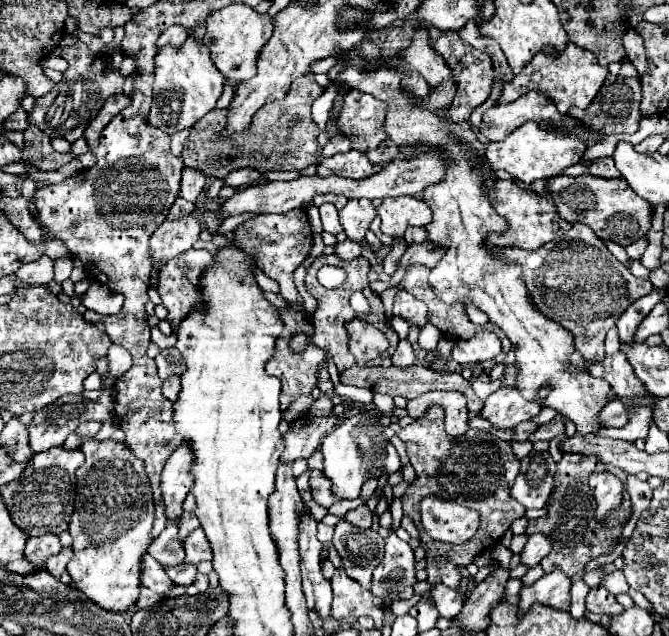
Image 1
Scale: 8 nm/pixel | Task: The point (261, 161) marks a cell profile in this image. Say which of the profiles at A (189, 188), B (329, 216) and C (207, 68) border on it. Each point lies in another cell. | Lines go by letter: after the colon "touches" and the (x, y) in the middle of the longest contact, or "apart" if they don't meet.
A: touches (198, 171)
B: apart
C: touches (202, 118)

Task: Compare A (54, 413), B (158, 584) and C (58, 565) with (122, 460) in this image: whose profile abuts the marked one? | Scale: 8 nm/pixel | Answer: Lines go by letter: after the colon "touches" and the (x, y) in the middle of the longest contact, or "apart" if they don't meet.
A: touches (87, 421)
B: touches (139, 568)
C: touches (66, 565)

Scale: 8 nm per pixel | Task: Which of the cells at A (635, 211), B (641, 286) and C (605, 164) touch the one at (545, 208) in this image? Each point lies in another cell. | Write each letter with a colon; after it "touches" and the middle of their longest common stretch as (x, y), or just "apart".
A: touches (558, 210)
B: touches (531, 249)
C: apart

